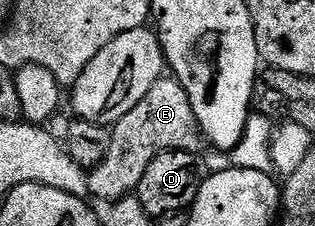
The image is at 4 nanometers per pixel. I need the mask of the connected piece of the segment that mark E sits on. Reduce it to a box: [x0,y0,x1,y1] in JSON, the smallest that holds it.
[88,77,203,201]

